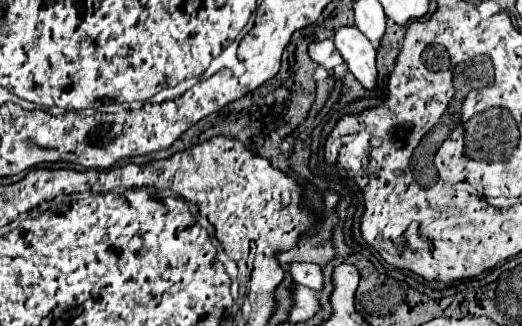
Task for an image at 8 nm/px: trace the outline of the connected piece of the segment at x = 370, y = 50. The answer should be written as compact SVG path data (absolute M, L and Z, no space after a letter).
M342 26L334 34L334 44L348 70L366 90L372 90L376 86L376 48L372 42L356 26Z

